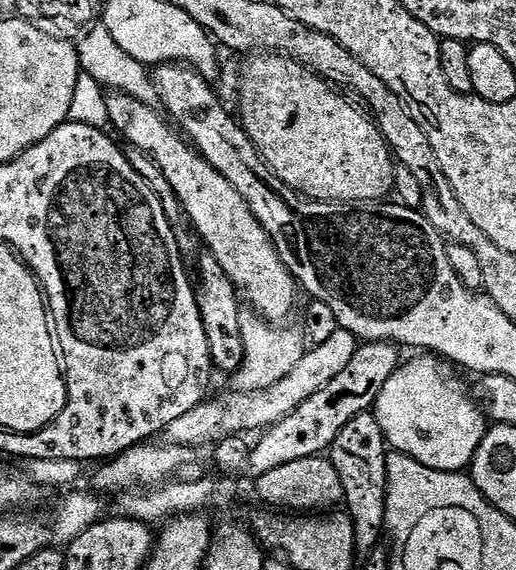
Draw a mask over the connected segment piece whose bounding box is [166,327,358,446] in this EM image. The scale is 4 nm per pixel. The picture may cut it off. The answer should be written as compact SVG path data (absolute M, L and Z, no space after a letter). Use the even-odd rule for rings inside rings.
M340 327L334 330L330 342L309 347L298 366L294 366L294 370L290 370L290 374L282 378L282 382L274 382L274 386L268 386L258 392L232 390L229 396L220 396L217 400L205 399L204 403L194 406L190 414L182 414L182 418L175 420L166 429L167 439L181 446L192 446L195 445L195 440L219 442L225 436L256 431L259 433L261 430L273 428L275 424L282 422L282 418L294 414L294 410L298 410L298 406L302 406L306 398L318 394L322 386L327 386L336 375L342 374L342 370L346 370L346 365L350 363L350 358L354 358L357 347L356 336Z

